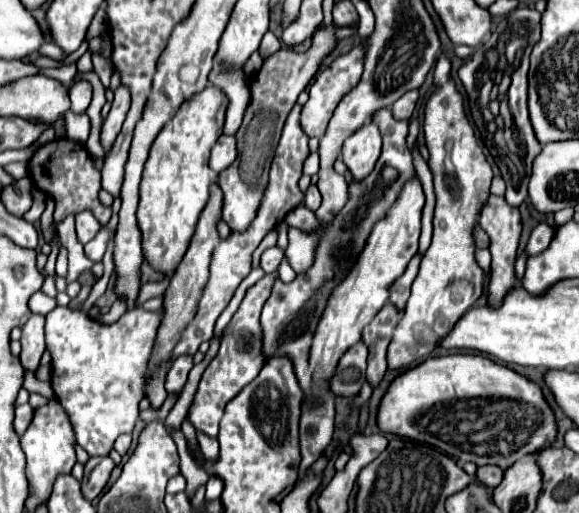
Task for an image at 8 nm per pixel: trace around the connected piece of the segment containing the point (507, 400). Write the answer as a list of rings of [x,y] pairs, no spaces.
[[[483,355],[429,357],[423,363],[397,375],[381,397],[377,409],[377,427],[383,433],[429,443],[453,459],[457,457],[465,463],[471,461],[475,465],[499,465],[501,469],[511,467],[525,455],[549,447],[557,435],[555,415],[545,403],[541,387]]]

